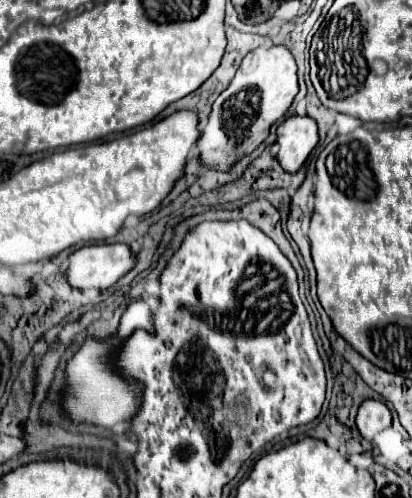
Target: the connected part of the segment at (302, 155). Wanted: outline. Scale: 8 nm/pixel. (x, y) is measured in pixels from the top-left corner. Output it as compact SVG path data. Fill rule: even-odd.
M289 116L277 128L277 160L287 172L297 172L317 146L317 122L309 116Z

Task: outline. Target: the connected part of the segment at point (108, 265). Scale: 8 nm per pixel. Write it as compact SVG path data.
M127 244L85 246L69 256L69 284L75 288L111 288L135 266L135 254Z

